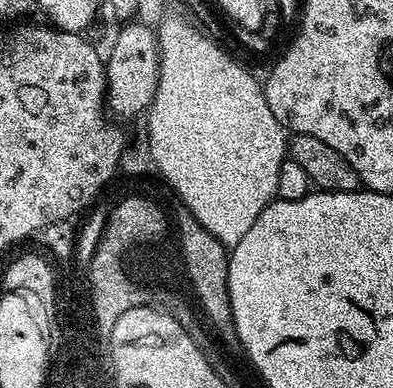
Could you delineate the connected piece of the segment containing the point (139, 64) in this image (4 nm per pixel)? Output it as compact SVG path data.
M126 24L122 31L119 32L118 35L114 38L114 47L110 50L110 58L105 59L106 63L106 101L108 103L108 110L111 115L119 114L122 118L130 118L133 114L138 114L141 112L149 111L151 102L154 101L154 97L156 96L156 88L158 87L158 77L160 76L160 60L158 59L158 36L157 33L153 29L150 30L146 26L130 26L134 24Z

